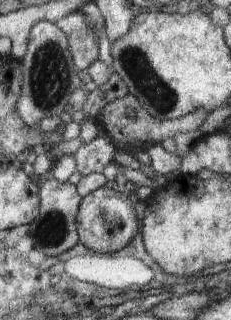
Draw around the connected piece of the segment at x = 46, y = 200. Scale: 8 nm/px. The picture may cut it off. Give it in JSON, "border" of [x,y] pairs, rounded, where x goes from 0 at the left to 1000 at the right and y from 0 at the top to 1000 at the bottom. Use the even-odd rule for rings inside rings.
{"border":[[[238,556],[186,566],[173,597],[177,634],[173,672],[143,694],[121,700],[121,731],[152,741],[156,772],[186,781],[203,800],[255,803],[260,791],[307,778],[342,741],[338,659],[359,616],[351,616],[325,575],[307,569],[264,572]]]}

